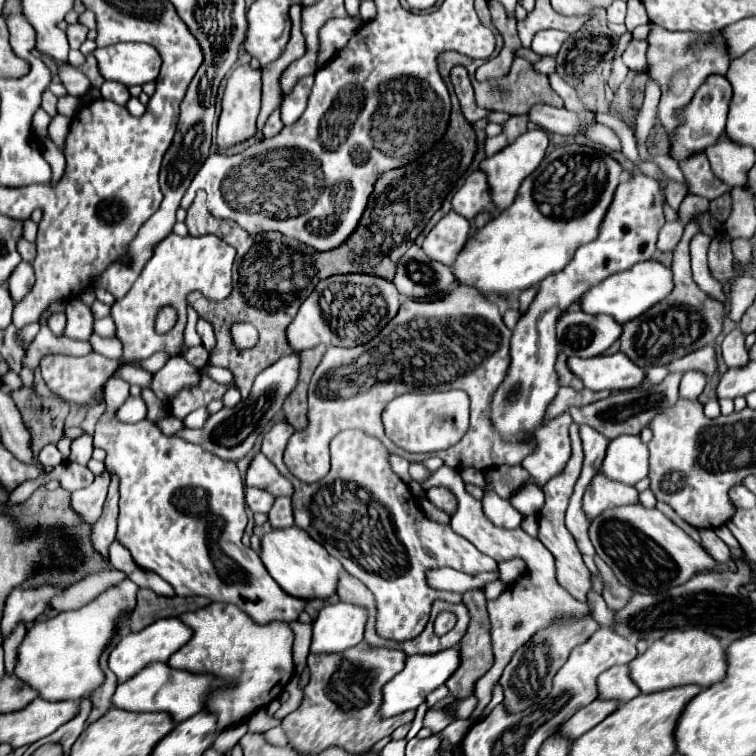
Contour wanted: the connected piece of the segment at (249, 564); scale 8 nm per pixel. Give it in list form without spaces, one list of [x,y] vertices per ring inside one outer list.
[[[110,379],[106,383],[104,401],[108,409],[94,431],[94,447],[106,451],[106,469],[120,477],[120,515],[116,541],[132,553],[132,559],[138,567],[158,573],[180,597],[202,595],[212,601],[232,603],[246,611],[256,623],[296,621],[306,603],[284,593],[262,565],[258,553],[240,541],[246,529],[246,507],[244,483],[236,463],[218,459],[218,455],[210,455],[208,451],[202,451],[202,447],[184,439],[172,435],[168,437],[148,419],[134,425],[118,421],[114,411],[120,407],[120,395],[128,395],[128,387],[130,385],[122,379]]]

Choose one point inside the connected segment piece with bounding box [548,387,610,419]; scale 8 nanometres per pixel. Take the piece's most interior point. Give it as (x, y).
(566, 397)

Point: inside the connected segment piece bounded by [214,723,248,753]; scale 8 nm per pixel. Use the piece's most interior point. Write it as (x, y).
(227, 738)

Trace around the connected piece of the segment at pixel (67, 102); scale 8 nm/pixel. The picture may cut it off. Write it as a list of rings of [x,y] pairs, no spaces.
[[[66,95],[60,97],[57,103],[58,113],[73,118],[80,107],[80,99]]]

